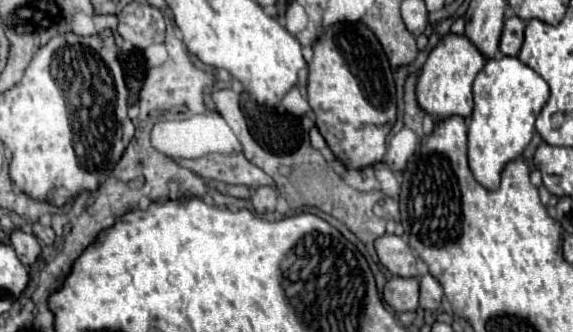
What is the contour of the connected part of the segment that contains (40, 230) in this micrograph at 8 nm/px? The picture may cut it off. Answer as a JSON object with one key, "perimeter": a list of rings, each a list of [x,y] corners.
{"perimeter":[[[34,223],[32,231],[34,231],[34,235],[36,235],[38,239],[42,239],[46,245],[50,245],[50,243],[54,241],[54,231],[52,231],[52,227],[46,227],[46,225],[42,225],[42,223]]]}

